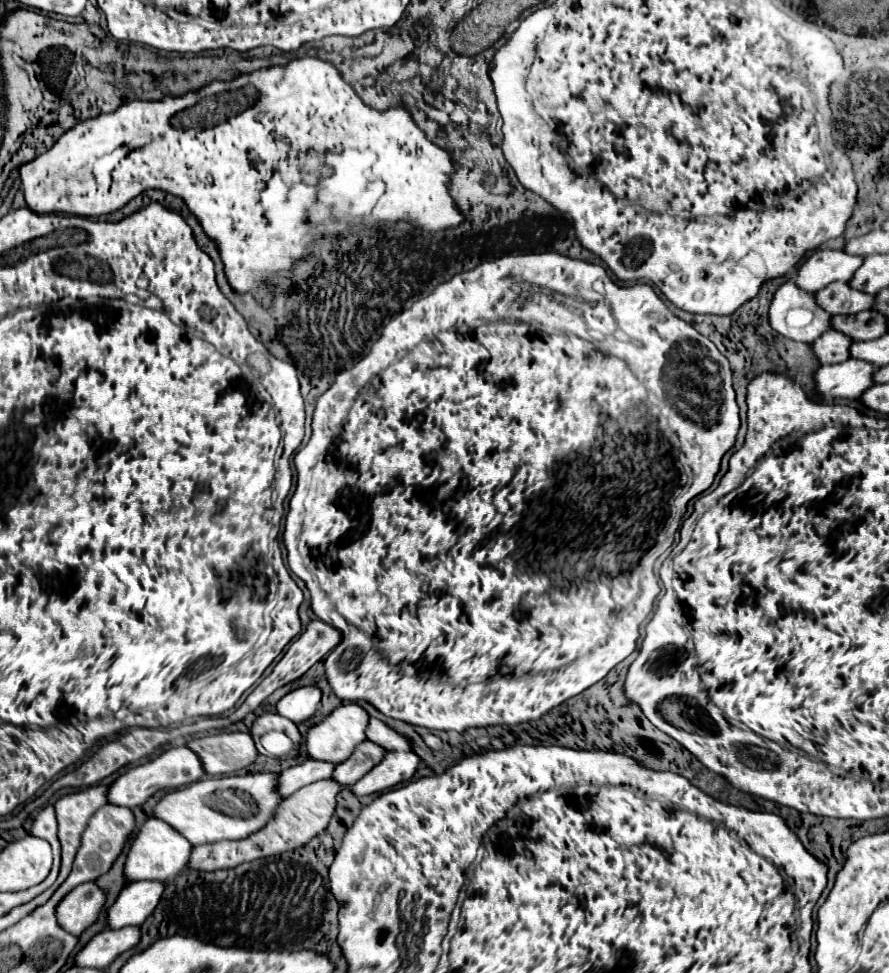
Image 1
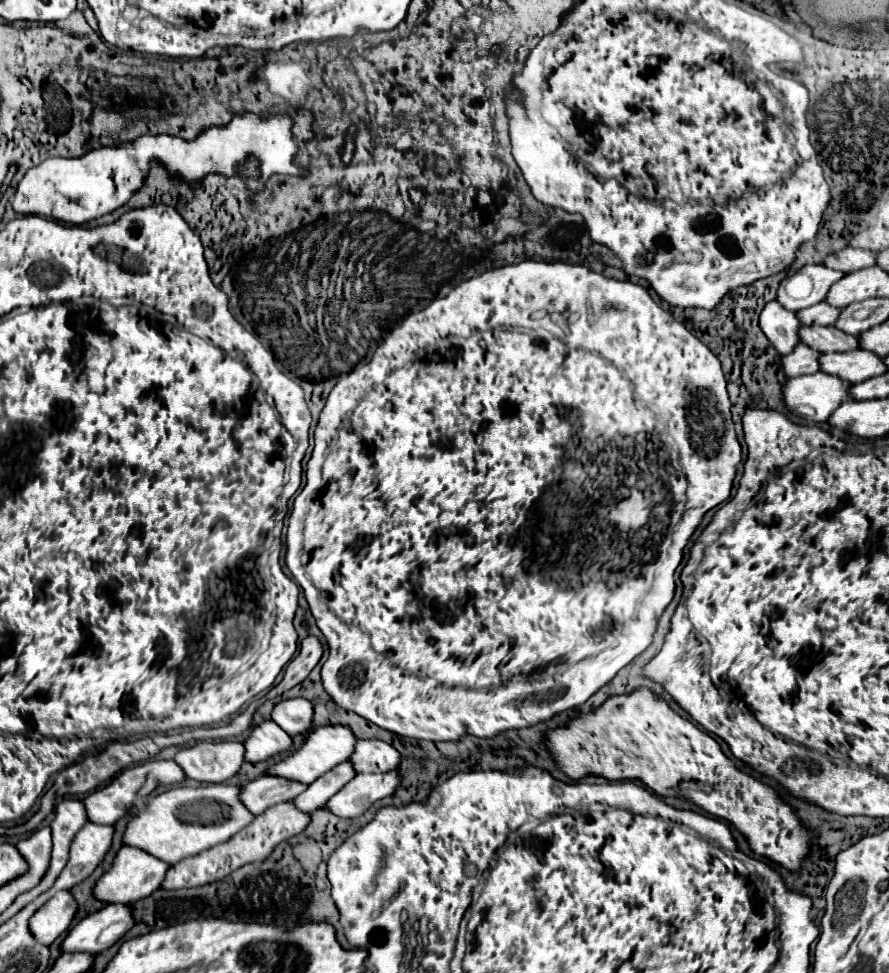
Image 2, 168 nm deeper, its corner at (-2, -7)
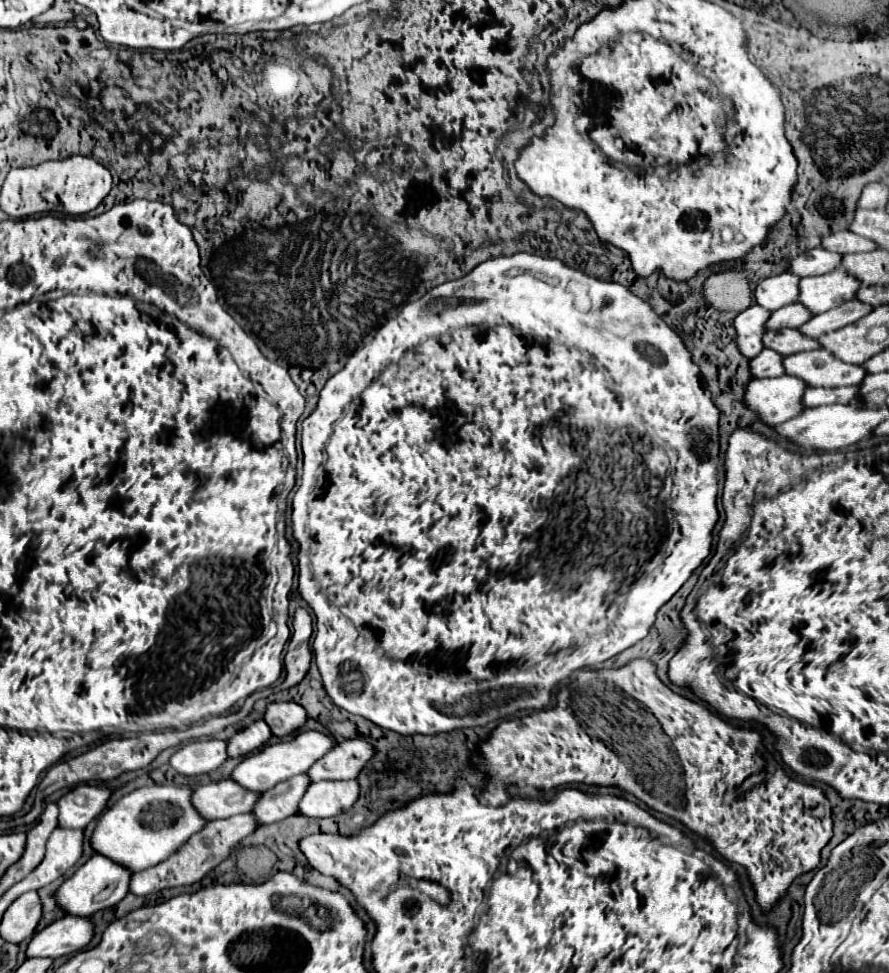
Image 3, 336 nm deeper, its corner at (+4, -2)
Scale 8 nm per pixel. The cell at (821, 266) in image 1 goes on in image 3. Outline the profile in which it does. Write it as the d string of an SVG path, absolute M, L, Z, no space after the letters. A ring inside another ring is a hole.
M782 273L776 277L762 279L756 287L756 303L768 311L776 311L784 305L790 305L798 299L798 281L800 277L792 273Z

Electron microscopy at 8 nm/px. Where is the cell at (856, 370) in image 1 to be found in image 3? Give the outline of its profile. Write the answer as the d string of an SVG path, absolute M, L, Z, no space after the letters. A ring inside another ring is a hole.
M782 375L776 379L752 379L744 389L744 405L770 427L796 417L804 407L800 397L806 385L802 379Z

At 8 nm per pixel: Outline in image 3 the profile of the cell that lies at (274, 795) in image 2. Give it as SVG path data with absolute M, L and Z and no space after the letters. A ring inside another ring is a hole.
M232 779L200 785L192 791L192 805L204 819L228 819L230 815L250 813L260 795L238 787Z

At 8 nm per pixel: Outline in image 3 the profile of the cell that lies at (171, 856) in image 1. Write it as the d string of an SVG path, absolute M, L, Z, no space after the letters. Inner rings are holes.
M92 855L82 867L74 871L72 877L68 877L54 893L56 905L74 917L90 917L100 909L116 905L120 899L128 895L128 881L130 881L130 871L112 863L110 859L102 855Z

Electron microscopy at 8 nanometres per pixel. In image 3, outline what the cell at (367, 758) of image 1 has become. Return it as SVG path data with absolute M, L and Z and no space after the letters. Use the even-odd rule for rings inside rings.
M296 775L272 787L272 791L264 791L262 797L256 801L252 815L258 825L270 825L282 821L290 815L296 815L296 807L308 789L310 781L306 775Z

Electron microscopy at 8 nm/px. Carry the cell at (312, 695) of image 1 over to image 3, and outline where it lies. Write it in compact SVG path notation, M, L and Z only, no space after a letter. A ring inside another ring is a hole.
M270 703L264 715L264 721L268 723L272 735L286 737L294 731L298 731L306 723L308 715L306 709L298 703Z

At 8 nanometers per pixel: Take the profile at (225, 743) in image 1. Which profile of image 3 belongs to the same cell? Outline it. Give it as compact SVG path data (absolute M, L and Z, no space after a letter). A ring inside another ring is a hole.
M220 739L194 741L172 755L172 767L182 775L202 775L226 761L226 743Z

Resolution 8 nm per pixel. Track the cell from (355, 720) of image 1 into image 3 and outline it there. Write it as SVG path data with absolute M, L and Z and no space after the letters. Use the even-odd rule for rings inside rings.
M302 731L298 737L294 737L290 741L280 741L280 743L264 747L258 753L248 755L240 765L236 765L230 779L240 783L240 787L244 787L248 791L264 793L264 791L272 789L276 783L280 783L284 779L306 773L312 767L312 763L316 763L326 751L330 751L332 745L334 745L334 741L330 737L318 733L318 731Z

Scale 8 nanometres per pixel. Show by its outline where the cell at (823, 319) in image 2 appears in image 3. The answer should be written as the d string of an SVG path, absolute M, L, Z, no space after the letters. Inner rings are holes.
M792 303L788 307L780 307L780 311L774 311L768 321L766 321L766 329L772 331L780 331L786 327L800 327L802 323L806 323L810 319L810 311L800 305L800 303Z

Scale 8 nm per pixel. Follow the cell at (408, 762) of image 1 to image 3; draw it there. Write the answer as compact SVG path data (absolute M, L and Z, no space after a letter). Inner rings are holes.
M356 779L312 783L300 799L298 813L308 817L334 817L348 811L356 803L358 793L360 787Z

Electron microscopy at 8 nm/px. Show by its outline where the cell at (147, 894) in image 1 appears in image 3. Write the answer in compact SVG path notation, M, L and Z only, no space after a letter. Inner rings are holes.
M62 917L38 931L26 947L26 957L62 957L80 951L92 939L94 925L82 917Z

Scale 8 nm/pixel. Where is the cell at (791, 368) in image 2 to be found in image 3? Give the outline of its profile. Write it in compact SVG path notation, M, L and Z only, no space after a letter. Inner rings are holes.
M760 351L760 355L756 355L750 361L750 373L754 379L762 379L762 377L780 377L784 375L784 367L782 367L782 355L778 355L776 351Z

